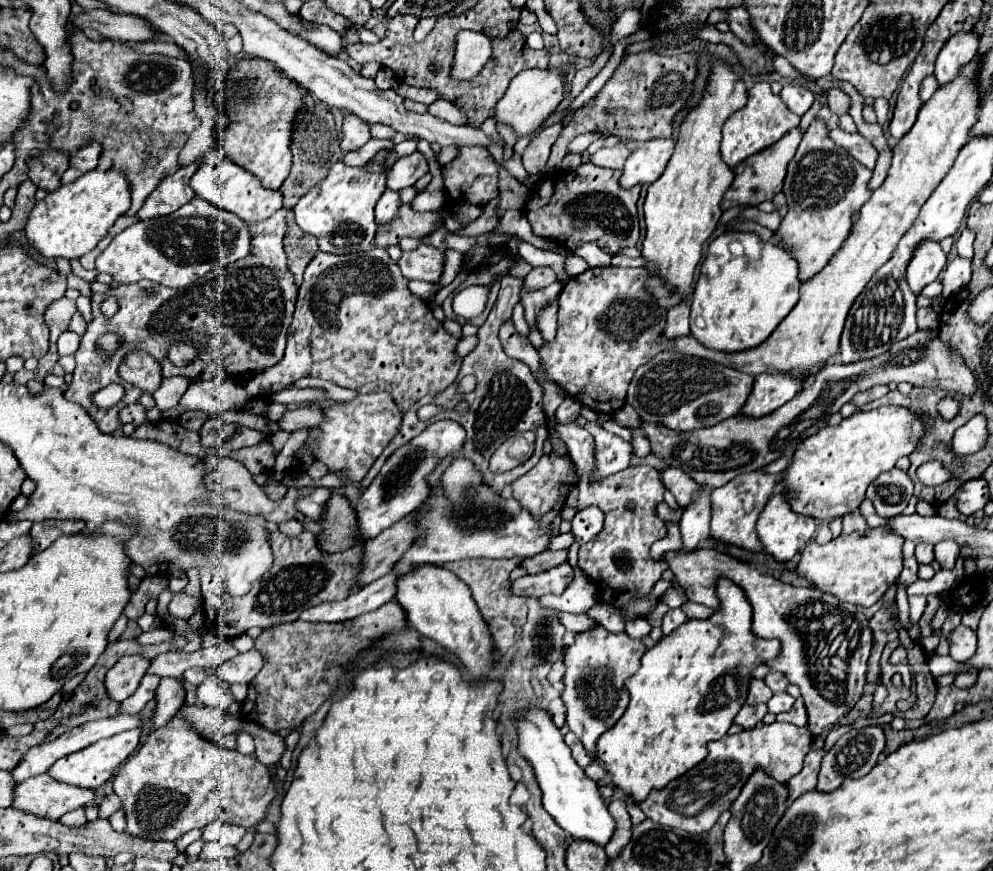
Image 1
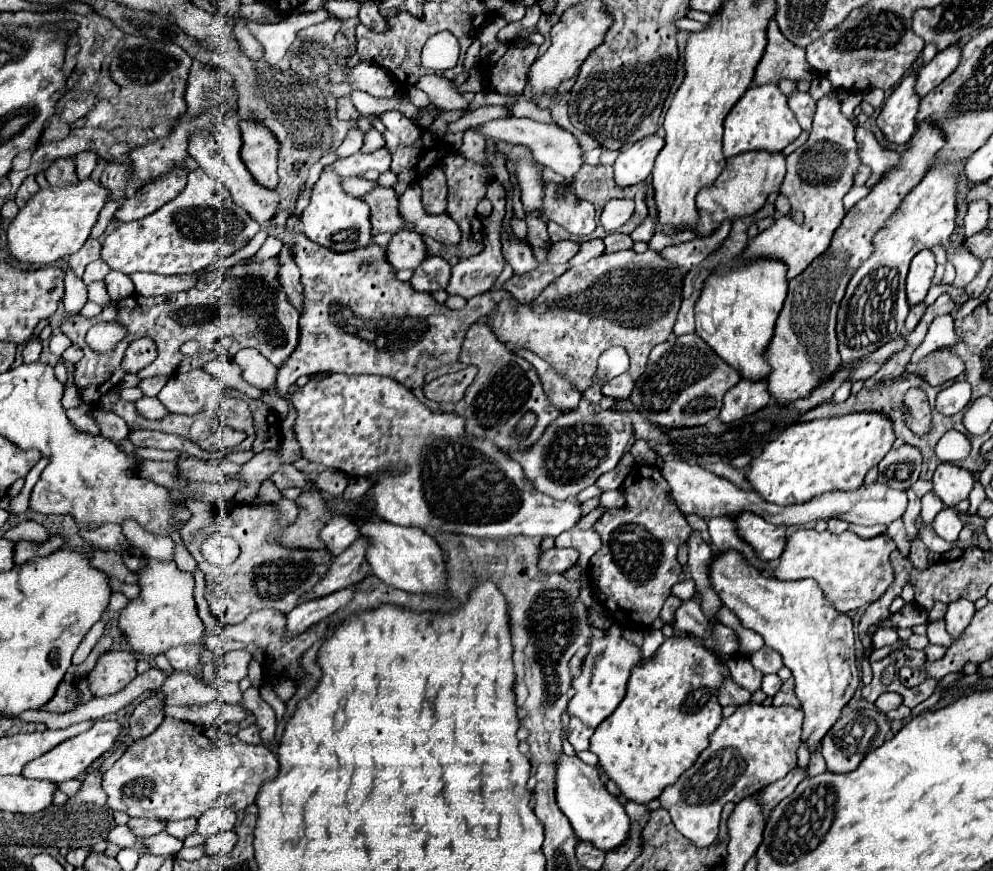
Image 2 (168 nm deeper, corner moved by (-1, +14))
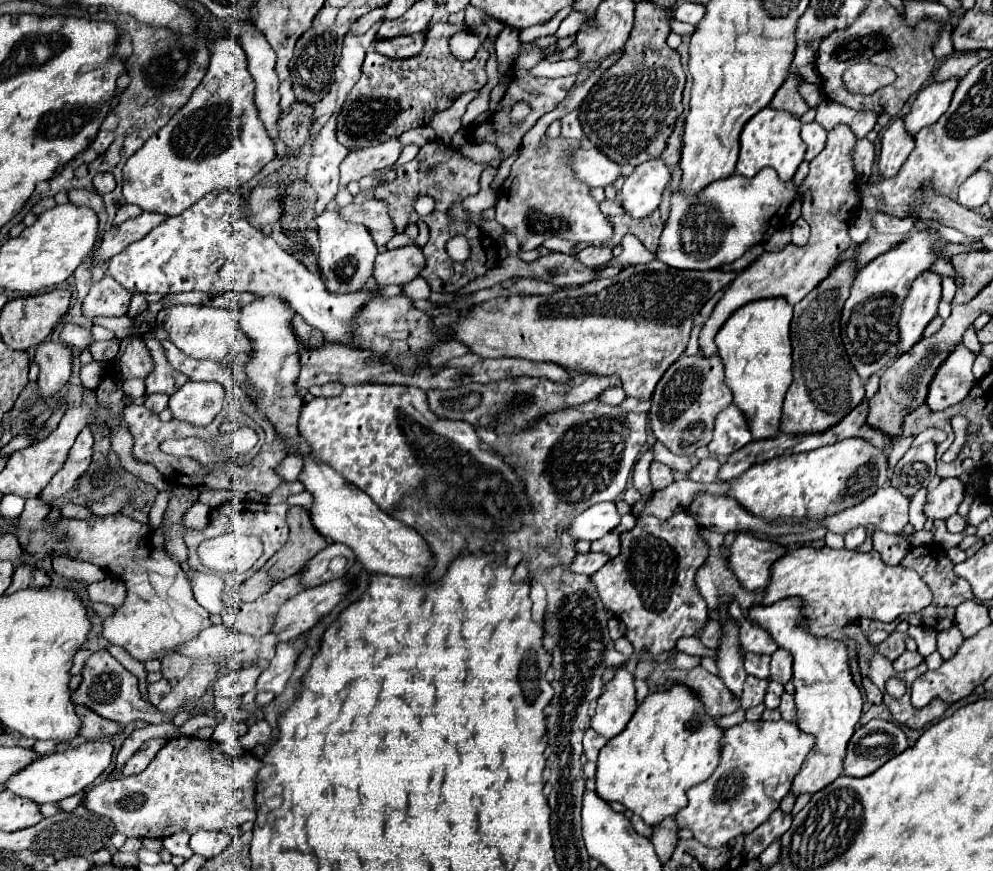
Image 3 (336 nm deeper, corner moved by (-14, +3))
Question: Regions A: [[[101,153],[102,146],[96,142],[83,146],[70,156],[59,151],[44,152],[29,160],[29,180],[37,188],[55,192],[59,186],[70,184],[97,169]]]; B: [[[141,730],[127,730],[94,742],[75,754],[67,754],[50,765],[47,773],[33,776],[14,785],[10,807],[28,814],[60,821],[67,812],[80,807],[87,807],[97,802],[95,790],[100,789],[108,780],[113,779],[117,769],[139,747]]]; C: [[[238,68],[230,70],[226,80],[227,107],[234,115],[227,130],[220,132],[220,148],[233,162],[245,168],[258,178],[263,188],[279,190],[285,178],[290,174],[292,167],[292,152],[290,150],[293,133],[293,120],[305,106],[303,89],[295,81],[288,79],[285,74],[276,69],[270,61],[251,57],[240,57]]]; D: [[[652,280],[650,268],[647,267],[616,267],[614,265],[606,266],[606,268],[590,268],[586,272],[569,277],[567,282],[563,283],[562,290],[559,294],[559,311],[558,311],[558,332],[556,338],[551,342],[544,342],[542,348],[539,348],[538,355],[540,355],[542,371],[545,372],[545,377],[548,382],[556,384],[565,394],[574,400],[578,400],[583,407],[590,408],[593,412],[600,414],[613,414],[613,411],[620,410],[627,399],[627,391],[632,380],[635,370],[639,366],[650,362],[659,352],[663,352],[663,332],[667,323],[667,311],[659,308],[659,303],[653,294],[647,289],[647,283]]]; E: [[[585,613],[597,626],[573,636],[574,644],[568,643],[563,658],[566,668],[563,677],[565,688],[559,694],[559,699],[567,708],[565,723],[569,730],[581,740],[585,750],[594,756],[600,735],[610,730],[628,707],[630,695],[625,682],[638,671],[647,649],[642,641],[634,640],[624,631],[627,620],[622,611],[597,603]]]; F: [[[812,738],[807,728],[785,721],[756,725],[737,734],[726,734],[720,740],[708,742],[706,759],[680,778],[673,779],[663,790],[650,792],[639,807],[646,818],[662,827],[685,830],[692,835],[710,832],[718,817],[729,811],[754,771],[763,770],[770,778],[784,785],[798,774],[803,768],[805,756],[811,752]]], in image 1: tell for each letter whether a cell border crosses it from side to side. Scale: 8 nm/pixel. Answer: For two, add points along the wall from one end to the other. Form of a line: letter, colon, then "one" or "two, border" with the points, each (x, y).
A: two, border (69, 156), (68, 167), (60, 178), (61, 184)
B: two, border (46, 773), (57, 781), (86, 787), (94, 791)
C: one
D: one
E: two, border (597, 625), (602, 625), (612, 632), (624, 631)
F: one

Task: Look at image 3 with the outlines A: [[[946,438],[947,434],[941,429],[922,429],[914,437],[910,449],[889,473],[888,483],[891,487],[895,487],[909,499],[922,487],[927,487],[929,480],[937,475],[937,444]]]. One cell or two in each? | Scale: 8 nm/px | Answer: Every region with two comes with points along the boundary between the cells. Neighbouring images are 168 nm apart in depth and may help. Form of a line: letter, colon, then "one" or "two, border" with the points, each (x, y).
A: two, border (936, 444), (932, 440), (928, 440), (918, 446), (910, 447)

